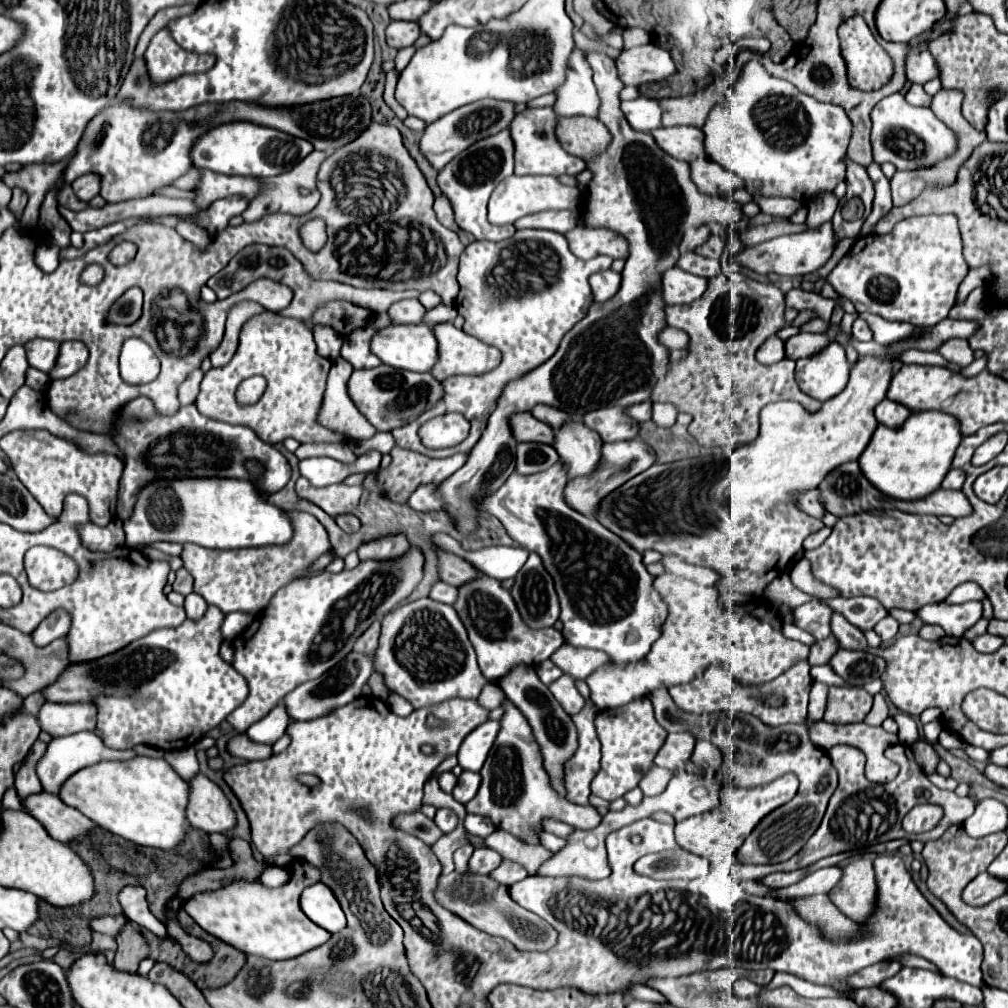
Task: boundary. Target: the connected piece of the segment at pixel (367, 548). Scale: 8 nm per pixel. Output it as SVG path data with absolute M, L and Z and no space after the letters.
M395 533L395 535L385 535L373 541L363 543L357 551L359 557L365 561L369 557L397 557L397 553L405 553L409 549L409 541L405 533Z

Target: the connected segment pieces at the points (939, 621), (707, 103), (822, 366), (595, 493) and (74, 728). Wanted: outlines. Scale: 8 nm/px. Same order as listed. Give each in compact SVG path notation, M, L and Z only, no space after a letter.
M945 601L925 605L925 609L917 611L917 617L929 625L941 625L947 635L961 637L965 629L973 627L981 619L983 607L979 601L969 601L961 605L949 605Z
M733 71L733 73L723 75L719 81L715 81L713 85L709 85L707 89L695 95L677 97L677 99L661 99L663 125L665 127L675 127L675 125L703 127L711 109L725 99L735 79L737 75Z
M831 341L817 355L799 359L795 377L803 393L819 401L827 401L845 389L849 369L851 365L847 361L845 349L837 341Z
M639 437L631 441L617 441L617 443L605 443L603 445L603 459L601 459L601 469L597 469L597 477L591 477L589 481L577 481L577 485L567 485L565 487L565 497L569 505L573 505L577 511L585 515L593 515L593 509L597 509L599 501L609 495L613 489L617 489L621 483L629 481L631 477L643 473L655 463L655 451Z
M45 703L37 713L41 731L47 731L51 737L71 735L79 731L95 731L95 717L95 705Z

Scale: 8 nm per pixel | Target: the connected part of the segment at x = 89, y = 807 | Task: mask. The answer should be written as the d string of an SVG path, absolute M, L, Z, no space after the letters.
M135 757L129 761L99 761L65 781L59 797L99 827L143 847L169 851L187 839L189 785L165 759Z

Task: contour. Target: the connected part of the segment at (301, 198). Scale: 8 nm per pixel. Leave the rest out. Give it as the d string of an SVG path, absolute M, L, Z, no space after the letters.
M313 151L299 165L295 165L291 171L287 171L283 175L277 175L273 179L261 179L265 183L263 193L249 203L249 207L245 209L245 213L241 217L247 223L253 223L253 221L263 219L267 213L291 213L291 215L305 215L305 213L309 213L319 203L319 197L321 197L321 193L317 193L319 191L317 189L317 173L319 173L321 163L327 157L329 157L327 151Z

